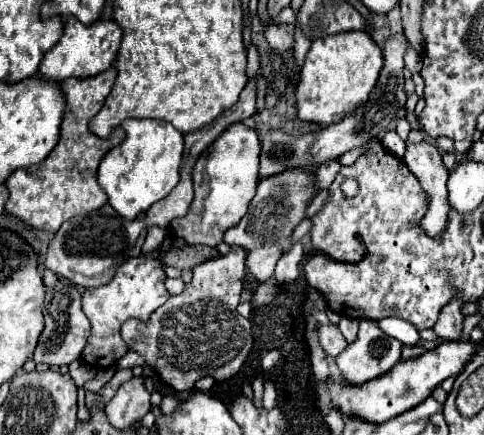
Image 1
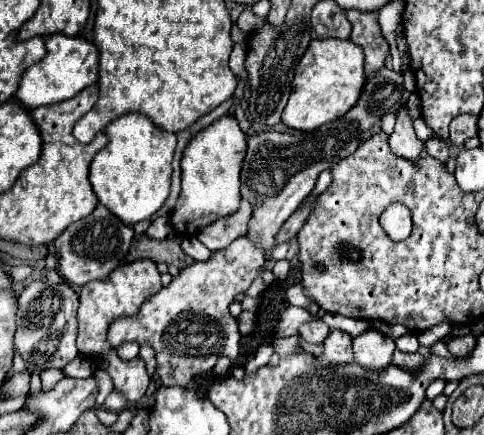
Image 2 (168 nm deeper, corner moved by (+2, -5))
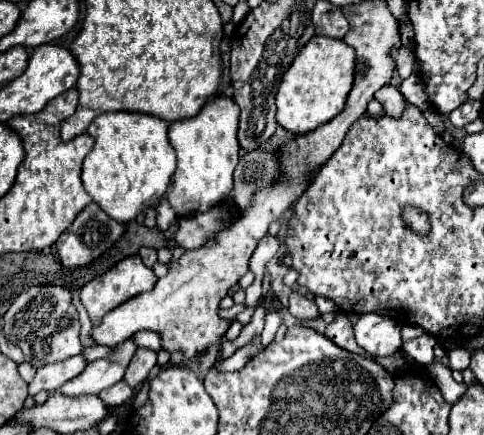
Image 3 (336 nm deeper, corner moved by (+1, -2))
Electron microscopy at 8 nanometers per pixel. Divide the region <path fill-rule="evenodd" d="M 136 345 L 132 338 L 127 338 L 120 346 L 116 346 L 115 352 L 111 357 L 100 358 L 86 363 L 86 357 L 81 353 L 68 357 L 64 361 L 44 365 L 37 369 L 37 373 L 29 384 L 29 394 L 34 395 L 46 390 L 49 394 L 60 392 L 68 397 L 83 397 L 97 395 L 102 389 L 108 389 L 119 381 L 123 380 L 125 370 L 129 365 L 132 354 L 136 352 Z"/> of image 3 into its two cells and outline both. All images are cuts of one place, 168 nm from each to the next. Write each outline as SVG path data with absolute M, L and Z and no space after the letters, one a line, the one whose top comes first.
M127 338L120 346L116 346L111 357L96 359L88 363L82 373L66 381L60 386L58 392L74 398L98 396L102 389L108 389L123 380L125 370L136 349L132 338Z
M81 352L64 361L40 367L29 384L29 394L38 394L43 390L49 394L58 392L60 386L64 385L66 381L76 377L76 374L82 373L86 365L86 357Z

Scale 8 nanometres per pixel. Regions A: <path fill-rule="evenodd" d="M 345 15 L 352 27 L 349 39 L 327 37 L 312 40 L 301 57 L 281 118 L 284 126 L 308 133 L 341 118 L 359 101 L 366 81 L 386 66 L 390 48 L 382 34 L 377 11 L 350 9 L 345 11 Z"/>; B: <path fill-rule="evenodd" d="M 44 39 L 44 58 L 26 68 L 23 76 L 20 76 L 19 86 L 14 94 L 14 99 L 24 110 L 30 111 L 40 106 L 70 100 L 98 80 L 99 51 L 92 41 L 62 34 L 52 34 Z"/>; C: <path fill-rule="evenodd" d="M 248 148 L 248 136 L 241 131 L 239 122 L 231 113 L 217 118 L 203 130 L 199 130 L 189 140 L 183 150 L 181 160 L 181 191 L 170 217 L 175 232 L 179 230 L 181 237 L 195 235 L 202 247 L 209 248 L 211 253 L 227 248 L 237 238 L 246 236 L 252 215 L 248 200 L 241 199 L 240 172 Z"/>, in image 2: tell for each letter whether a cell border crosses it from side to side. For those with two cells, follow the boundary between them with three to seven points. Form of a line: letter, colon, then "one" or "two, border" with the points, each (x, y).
A: two, border (348, 39), (362, 49), (364, 56), (363, 71), (366, 80)
B: one
C: two, border (241, 199), (235, 211), (229, 215), (219, 217), (212, 223), (208, 223), (193, 234)

